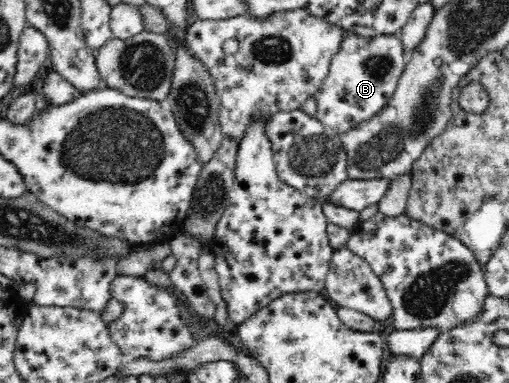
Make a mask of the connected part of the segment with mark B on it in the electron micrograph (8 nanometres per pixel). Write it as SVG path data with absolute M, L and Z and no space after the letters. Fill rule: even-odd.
M343 30L340 49L332 55L328 75L314 95L316 111L313 117L338 136L368 121L392 97L407 58L398 34L368 38Z

